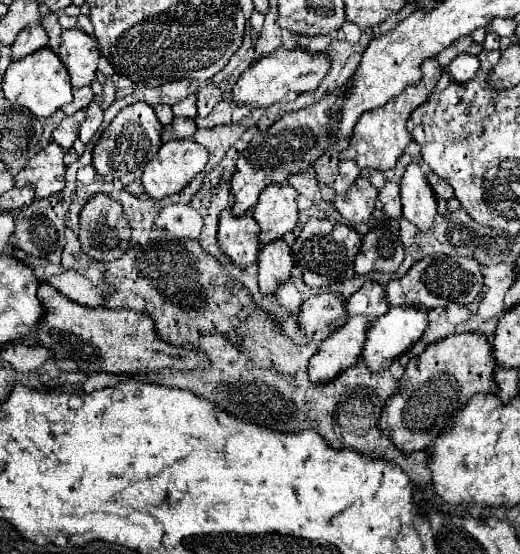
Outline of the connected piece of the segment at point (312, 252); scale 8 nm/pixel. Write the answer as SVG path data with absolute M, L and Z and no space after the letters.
M311 218L297 236L293 248L295 264L303 272L303 280L313 288L323 288L353 276L353 260L361 248L361 236L347 224Z

